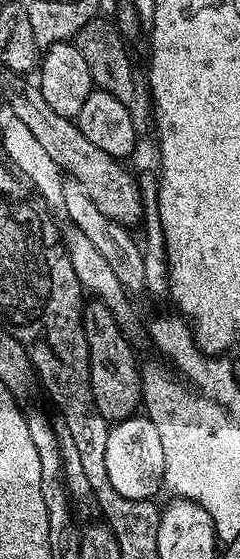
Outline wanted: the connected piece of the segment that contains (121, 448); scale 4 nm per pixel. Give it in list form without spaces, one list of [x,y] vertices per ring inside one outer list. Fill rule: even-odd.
[[[135,414],[129,416],[127,420],[117,421],[111,427],[108,434],[108,450],[104,450],[104,466],[108,466],[108,478],[112,486],[124,494],[124,498],[133,500],[144,500],[153,497],[154,491],[159,490],[163,483],[164,455],[162,446],[160,446],[159,432],[145,414]]]

